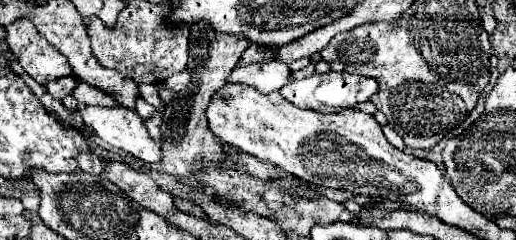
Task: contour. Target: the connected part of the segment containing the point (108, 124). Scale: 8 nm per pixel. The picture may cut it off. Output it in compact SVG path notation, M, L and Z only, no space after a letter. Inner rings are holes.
M66 96L62 100L62 104L66 106L70 112L78 112L78 116L82 118L84 126L90 128L94 132L94 136L98 136L100 140L108 142L110 146L118 148L118 150L124 150L132 156L136 156L138 160L142 162L160 162L162 158L162 152L160 148L150 140L146 128L144 128L144 120L130 108L124 108L124 106L112 106L112 108L104 108L104 106L78 106L77 100L73 96Z

